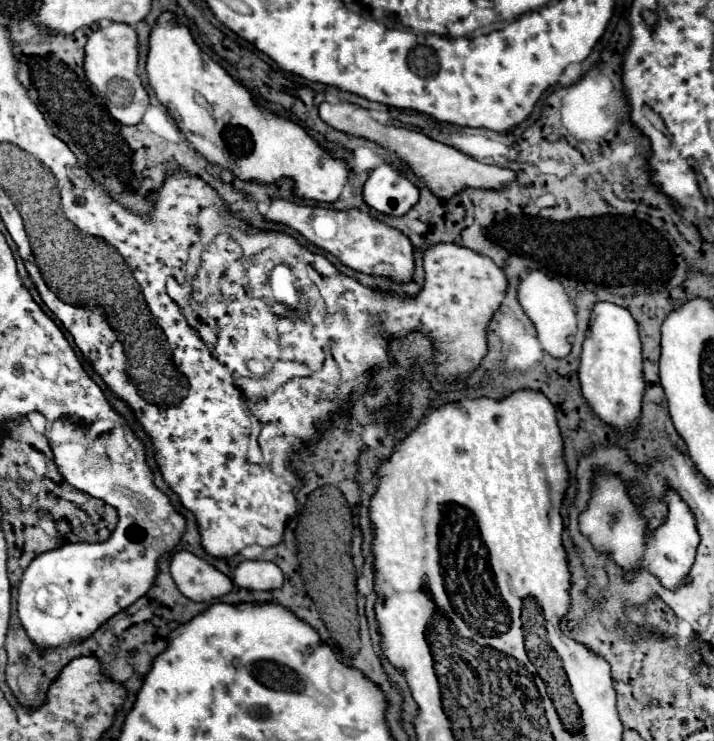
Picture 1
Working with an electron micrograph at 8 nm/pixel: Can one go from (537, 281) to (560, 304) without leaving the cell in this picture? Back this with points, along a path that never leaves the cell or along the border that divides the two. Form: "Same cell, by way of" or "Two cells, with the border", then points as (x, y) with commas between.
Same cell, by way of (546, 296)

